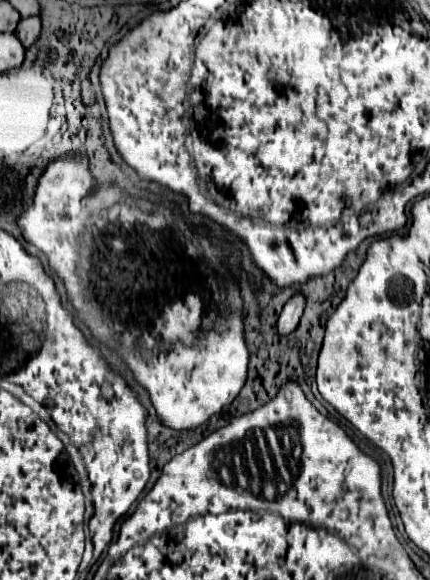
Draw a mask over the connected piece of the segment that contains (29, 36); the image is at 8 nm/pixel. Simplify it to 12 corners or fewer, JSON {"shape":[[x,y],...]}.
{"shape":[[40,17],[22,19],[16,37],[28,49],[40,37]]}

